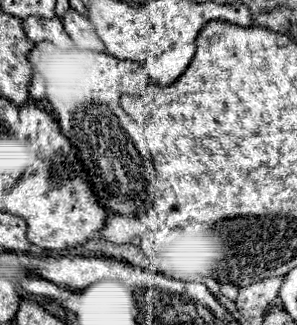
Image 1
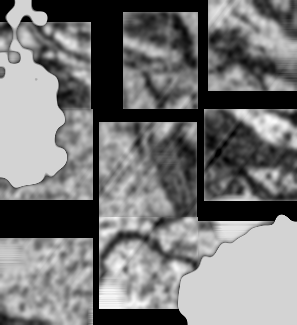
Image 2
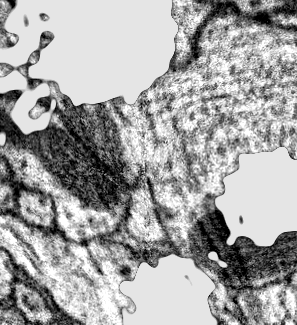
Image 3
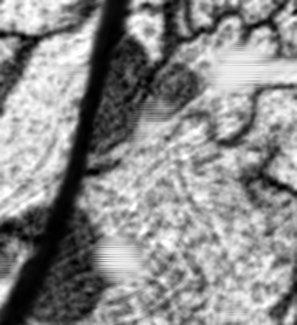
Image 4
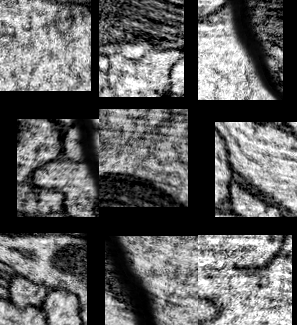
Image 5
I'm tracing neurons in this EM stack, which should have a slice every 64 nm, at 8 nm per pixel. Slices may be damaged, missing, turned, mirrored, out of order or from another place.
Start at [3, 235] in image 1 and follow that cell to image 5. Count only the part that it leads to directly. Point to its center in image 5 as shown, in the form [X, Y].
[63, 309]

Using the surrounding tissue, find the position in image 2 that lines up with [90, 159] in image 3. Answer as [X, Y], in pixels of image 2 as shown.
[215, 151]

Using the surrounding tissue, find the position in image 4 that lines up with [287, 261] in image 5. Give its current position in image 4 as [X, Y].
[286, 200]

